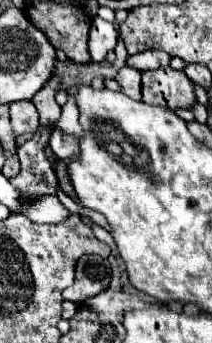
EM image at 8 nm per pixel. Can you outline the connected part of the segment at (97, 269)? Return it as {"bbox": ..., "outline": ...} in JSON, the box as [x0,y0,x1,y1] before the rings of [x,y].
{"bbox":[63,255,111,303],"outline":[[[83,255],[77,261],[77,277],[71,287],[63,291],[63,299],[83,303],[89,297],[105,291],[111,279],[109,261],[99,255]]]}

